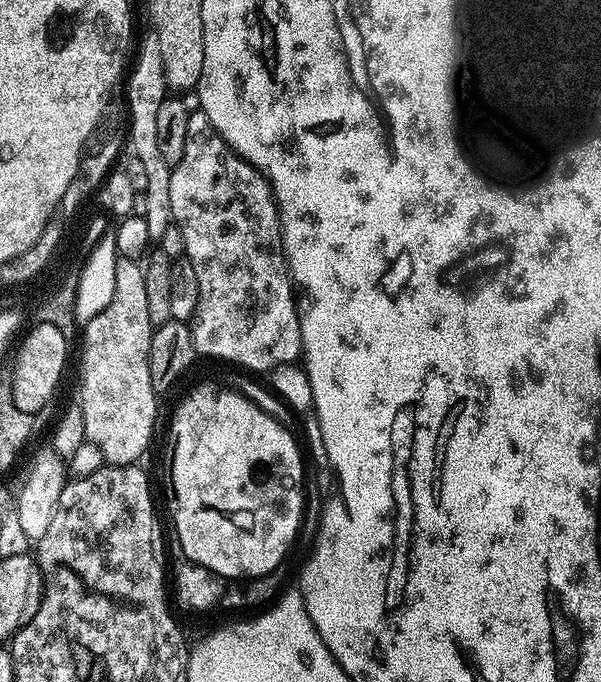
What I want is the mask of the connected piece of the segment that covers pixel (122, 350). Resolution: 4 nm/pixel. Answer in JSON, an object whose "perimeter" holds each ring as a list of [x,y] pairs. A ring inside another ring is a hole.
{"perimeter":[[[119,257],[115,267],[114,298],[110,304],[88,324],[83,325],[84,357],[80,360],[80,396],[82,418],[86,418],[87,443],[98,446],[108,464],[135,464],[152,440],[156,428],[156,400],[158,394],[150,382],[150,342],[154,326],[146,310],[146,278],[139,260]]]}

